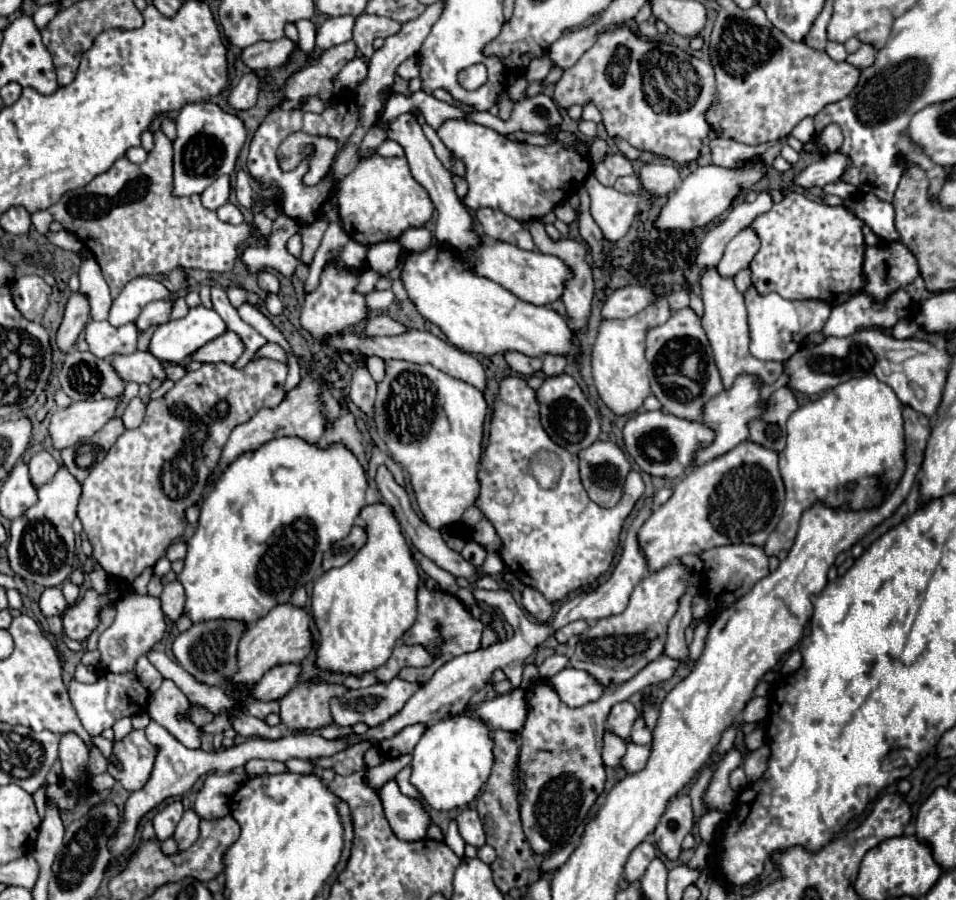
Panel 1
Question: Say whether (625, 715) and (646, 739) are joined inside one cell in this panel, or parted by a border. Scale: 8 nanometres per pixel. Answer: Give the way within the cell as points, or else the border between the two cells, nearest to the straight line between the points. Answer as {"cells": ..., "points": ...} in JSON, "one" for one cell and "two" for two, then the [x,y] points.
{"cells":"two","points":[[629,740],[632,732],[632,727],[634,726],[636,719],[638,719],[639,716],[641,716]]}

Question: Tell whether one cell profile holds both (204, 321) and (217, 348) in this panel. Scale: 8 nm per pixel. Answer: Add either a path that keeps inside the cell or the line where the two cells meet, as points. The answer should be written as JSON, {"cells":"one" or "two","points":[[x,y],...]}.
{"cells":"two","points":[[193,356],[200,347],[206,346],[206,343],[209,343],[212,339],[217,339],[220,335],[225,334],[227,329]]}

